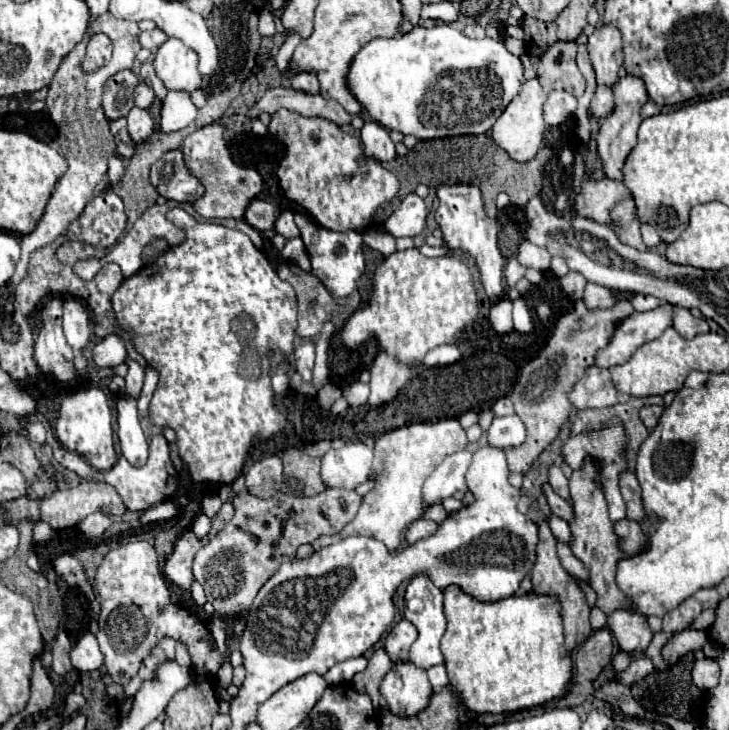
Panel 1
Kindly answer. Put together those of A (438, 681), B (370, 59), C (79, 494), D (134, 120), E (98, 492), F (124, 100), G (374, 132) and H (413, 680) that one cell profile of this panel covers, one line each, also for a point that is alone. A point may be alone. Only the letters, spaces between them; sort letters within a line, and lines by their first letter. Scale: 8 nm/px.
A
B
C E
D
F
G
H

